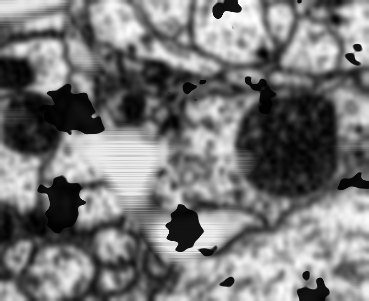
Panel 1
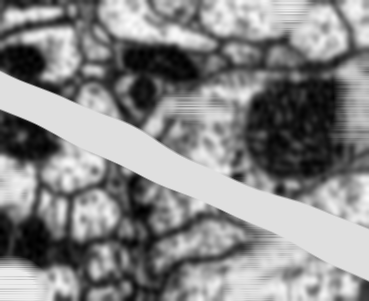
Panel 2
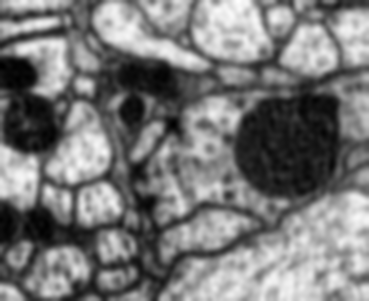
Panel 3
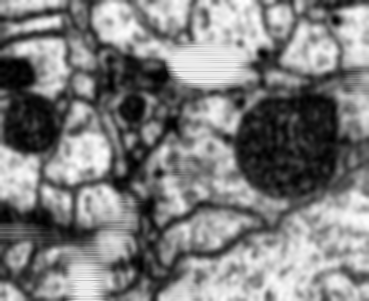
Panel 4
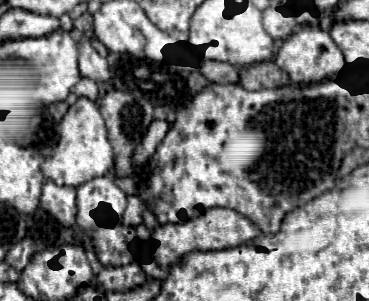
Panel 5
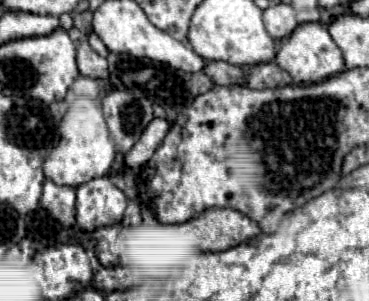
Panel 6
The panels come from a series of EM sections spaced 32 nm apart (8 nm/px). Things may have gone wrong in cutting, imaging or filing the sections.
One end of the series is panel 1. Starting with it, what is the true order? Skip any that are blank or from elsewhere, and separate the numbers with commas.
1, 4, 3, 2, 6, 5

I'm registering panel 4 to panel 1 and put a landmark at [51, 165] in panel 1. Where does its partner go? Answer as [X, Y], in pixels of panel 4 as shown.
[51, 165]

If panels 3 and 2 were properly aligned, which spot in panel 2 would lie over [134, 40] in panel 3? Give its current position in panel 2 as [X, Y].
[139, 30]

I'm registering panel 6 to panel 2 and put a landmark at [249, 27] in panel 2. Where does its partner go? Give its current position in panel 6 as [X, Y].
[237, 49]

